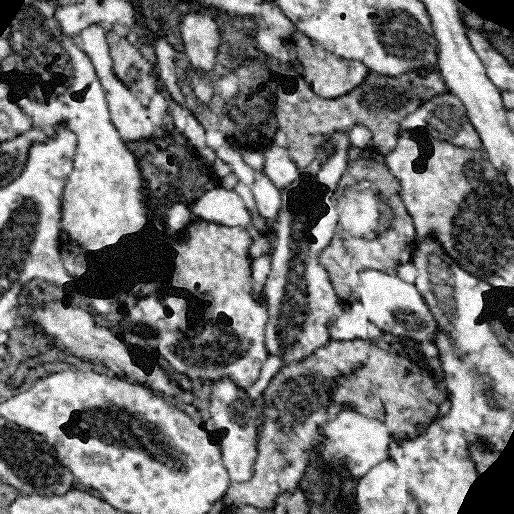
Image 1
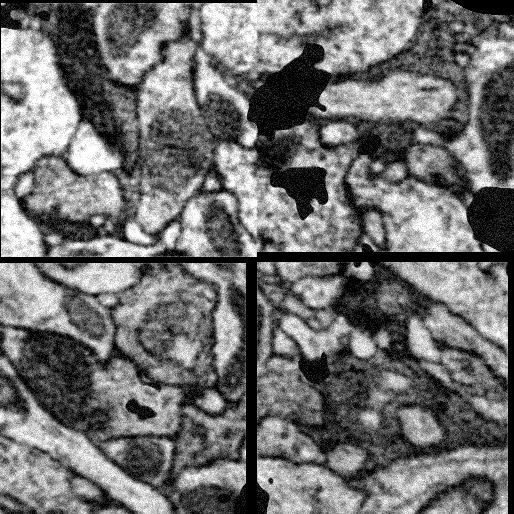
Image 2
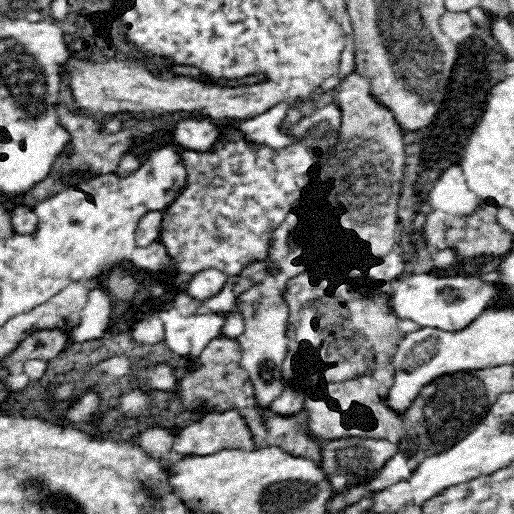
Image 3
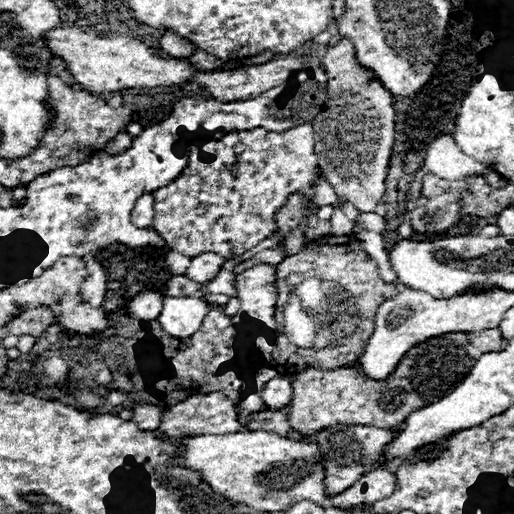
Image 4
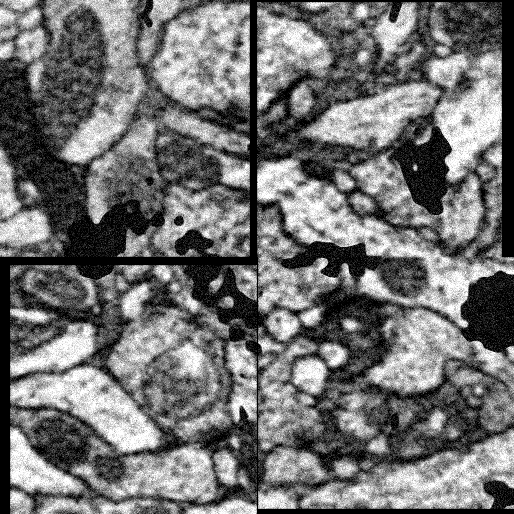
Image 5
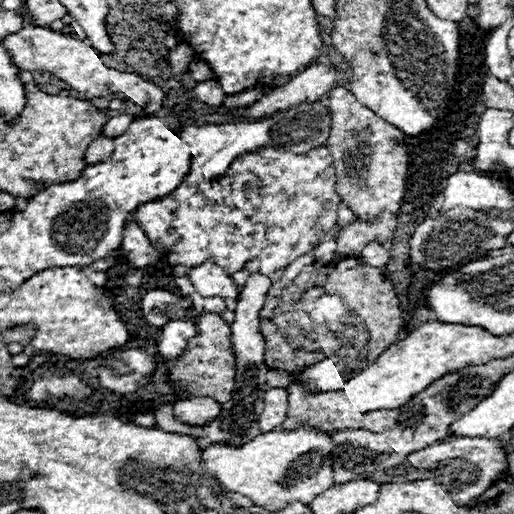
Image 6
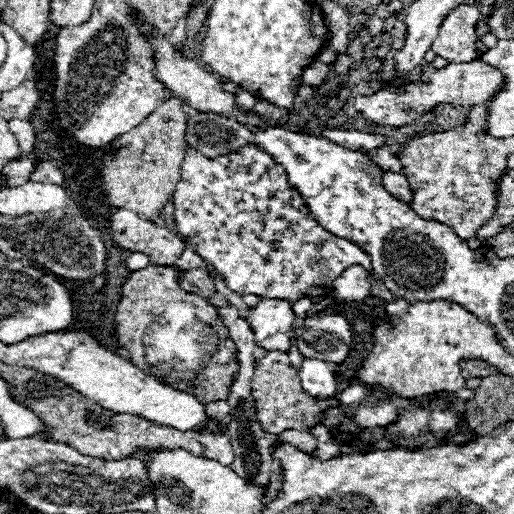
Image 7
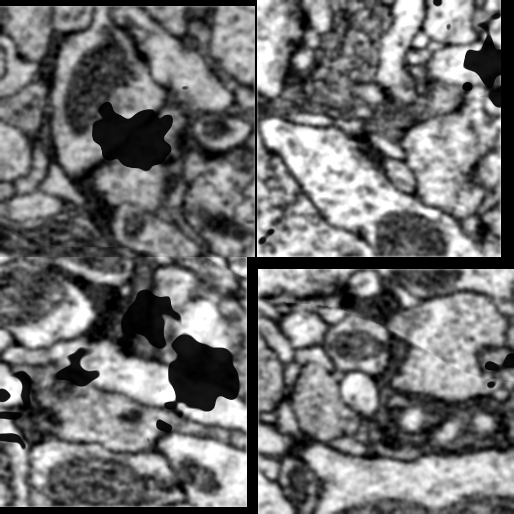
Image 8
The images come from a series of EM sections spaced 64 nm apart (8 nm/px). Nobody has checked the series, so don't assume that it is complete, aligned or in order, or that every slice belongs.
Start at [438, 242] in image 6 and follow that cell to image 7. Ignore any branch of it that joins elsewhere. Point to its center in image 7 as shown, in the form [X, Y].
[70, 247]

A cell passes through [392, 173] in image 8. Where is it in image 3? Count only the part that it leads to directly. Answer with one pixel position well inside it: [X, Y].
[128, 165]

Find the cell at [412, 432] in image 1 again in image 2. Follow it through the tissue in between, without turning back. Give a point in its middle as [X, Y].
[58, 191]

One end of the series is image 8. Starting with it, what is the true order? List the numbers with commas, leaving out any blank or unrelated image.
8, 7, 6, 5, 4, 3, 2, 1

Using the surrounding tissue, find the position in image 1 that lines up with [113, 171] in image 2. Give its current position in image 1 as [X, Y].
[361, 411]

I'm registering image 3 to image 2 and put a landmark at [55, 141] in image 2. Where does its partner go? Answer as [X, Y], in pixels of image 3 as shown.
[481, 179]

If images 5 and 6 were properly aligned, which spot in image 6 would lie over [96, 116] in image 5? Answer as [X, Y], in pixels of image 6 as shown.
[389, 78]

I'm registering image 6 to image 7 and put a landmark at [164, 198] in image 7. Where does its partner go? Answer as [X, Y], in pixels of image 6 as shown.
[350, 192]

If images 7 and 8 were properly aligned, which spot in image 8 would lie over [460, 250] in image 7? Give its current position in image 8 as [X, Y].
[459, 230]

